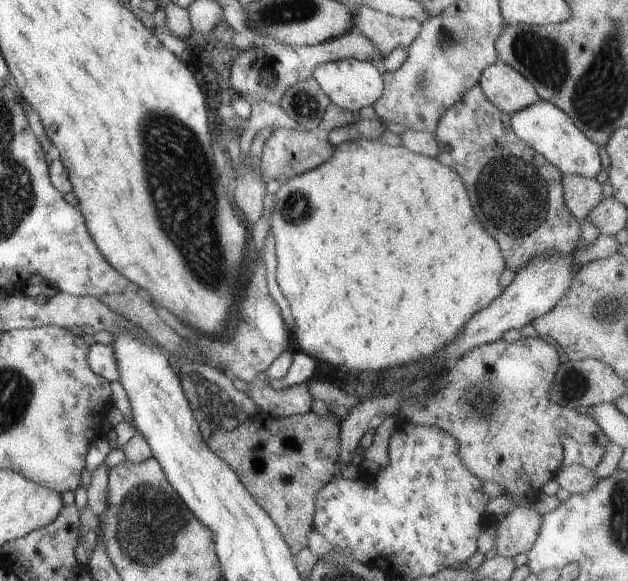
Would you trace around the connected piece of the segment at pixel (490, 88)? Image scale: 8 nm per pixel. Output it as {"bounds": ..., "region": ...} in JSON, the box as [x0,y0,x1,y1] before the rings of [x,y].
{"bounds":[478,61,540,115],"region":[[[503,61],[483,68],[478,83],[485,98],[508,115],[540,100],[529,81]]]}

